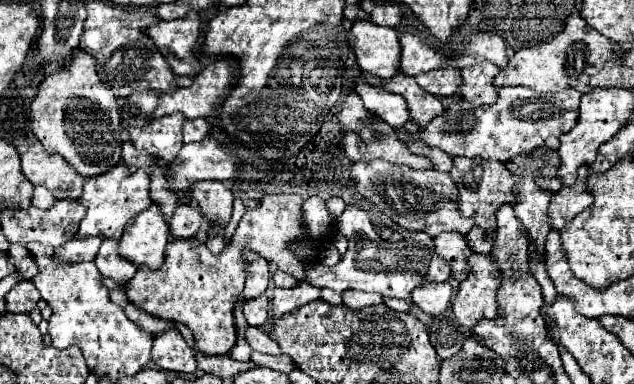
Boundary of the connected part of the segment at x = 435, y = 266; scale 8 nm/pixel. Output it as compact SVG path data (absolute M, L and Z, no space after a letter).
M348 207L338 217L338 231L348 235L350 245L344 259L340 259L338 265L326 267L322 263L310 263L306 265L306 277L304 281L312 287L328 287L336 293L342 293L346 289L354 291L366 291L366 293L378 293L388 295L396 299L408 299L412 289L426 283L442 283L450 279L450 267L446 267L446 261L440 257L434 257L434 243L432 237L426 233L412 233L408 241L384 241L380 235L362 219L368 219L368 215L358 207Z

